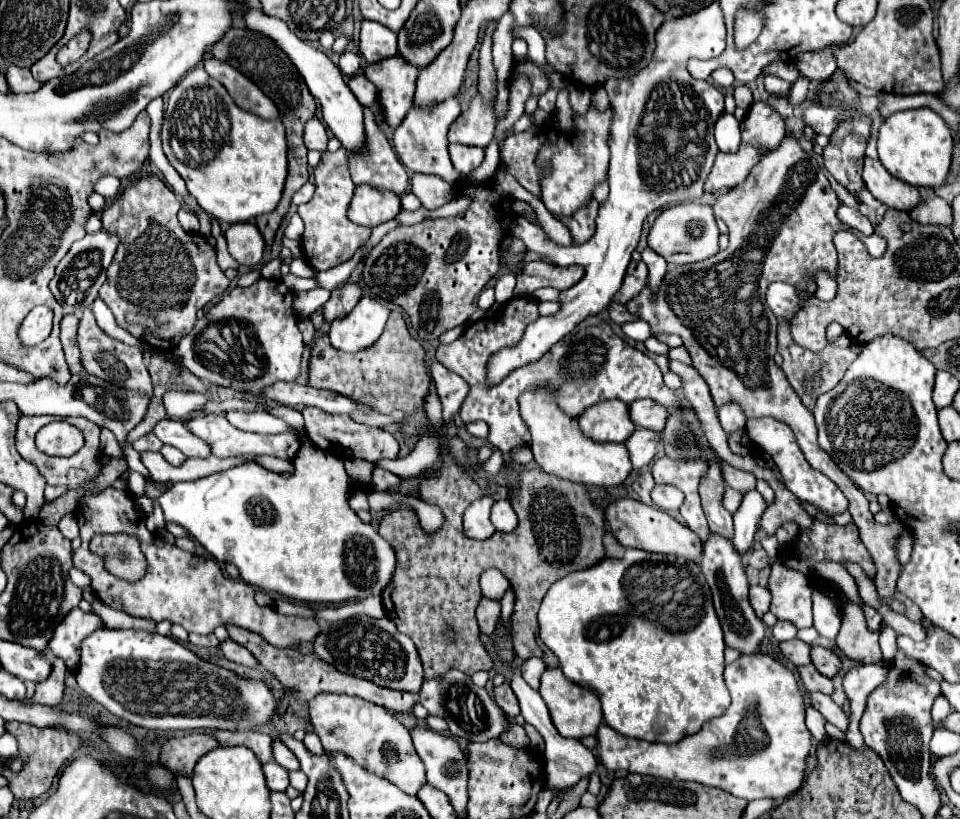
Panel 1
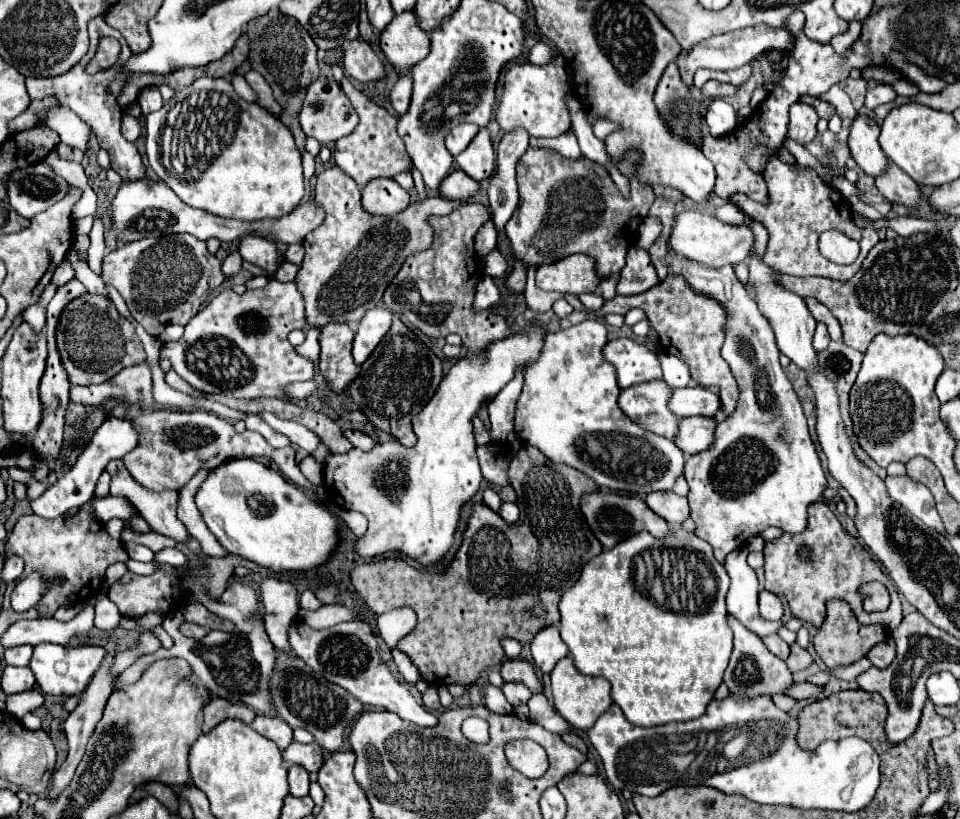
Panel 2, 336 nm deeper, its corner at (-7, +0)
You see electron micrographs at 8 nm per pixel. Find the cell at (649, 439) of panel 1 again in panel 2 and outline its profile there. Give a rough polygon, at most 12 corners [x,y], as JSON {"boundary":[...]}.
{"boundary":[[683,418],[675,444],[697,454],[711,444],[715,418]]}

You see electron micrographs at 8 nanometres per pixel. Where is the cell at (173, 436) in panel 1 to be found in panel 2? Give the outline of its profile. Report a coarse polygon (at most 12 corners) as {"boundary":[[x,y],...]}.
{"boundary":[[109,416],[71,470],[31,502],[51,520],[93,498],[113,458],[137,446],[127,418]]}

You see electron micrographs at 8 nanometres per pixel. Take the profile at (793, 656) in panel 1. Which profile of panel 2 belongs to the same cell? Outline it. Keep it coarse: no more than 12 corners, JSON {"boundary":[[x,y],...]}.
{"boundary":[[777,634],[761,638],[775,656],[787,660],[789,644]]}

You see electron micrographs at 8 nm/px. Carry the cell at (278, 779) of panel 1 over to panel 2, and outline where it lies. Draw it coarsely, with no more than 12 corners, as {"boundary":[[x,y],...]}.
{"boundary":[[303,766],[289,768],[291,796],[309,794],[309,772]]}

